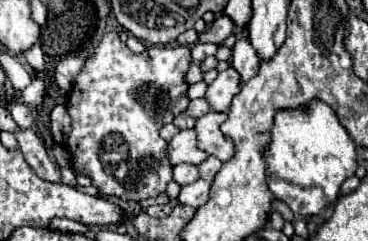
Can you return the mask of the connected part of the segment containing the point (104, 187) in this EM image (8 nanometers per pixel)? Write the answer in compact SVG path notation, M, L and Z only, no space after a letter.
M115 31L105 33L101 43L95 47L93 55L85 61L81 73L75 79L73 91L69 95L67 111L71 117L71 135L65 141L67 151L71 153L73 169L79 169L91 175L93 185L107 197L119 197L123 201L141 201L165 193L167 183L173 177L173 167L167 155L167 143L161 139L159 129L165 123L171 123L175 115L185 111L189 99L185 97L187 83L183 79L191 61L189 47L149 47L145 53L135 55L125 43L121 43Z

